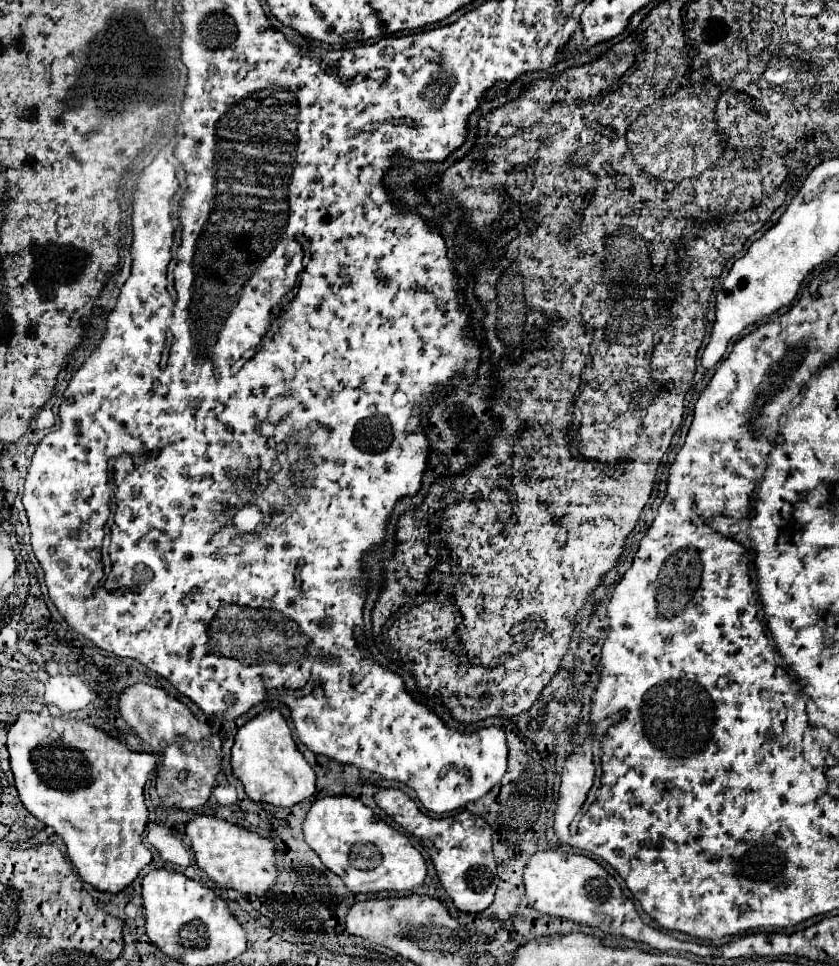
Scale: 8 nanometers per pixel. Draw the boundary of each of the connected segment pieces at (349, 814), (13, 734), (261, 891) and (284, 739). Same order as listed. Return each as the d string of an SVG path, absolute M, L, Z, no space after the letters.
M323 797L315 801L303 821L303 837L323 865L339 875L351 893L411 891L425 881L427 867L421 853L385 821L373 821L373 811L359 799Z
M21 713L9 727L7 751L21 803L33 817L63 837L67 855L79 875L99 891L107 893L119 893L131 885L133 879L151 863L151 851L141 841L141 833L147 825L143 787L157 763L157 757L149 753L133 753L127 745L85 721L59 719L47 713Z
M197 815L189 821L185 835L191 839L197 865L221 889L235 889L247 897L263 897L277 881L275 843L257 833L221 821L211 815Z
M265 709L237 731L231 749L231 767L233 775L243 783L247 797L257 803L293 807L315 793L315 773L297 749L279 709Z

